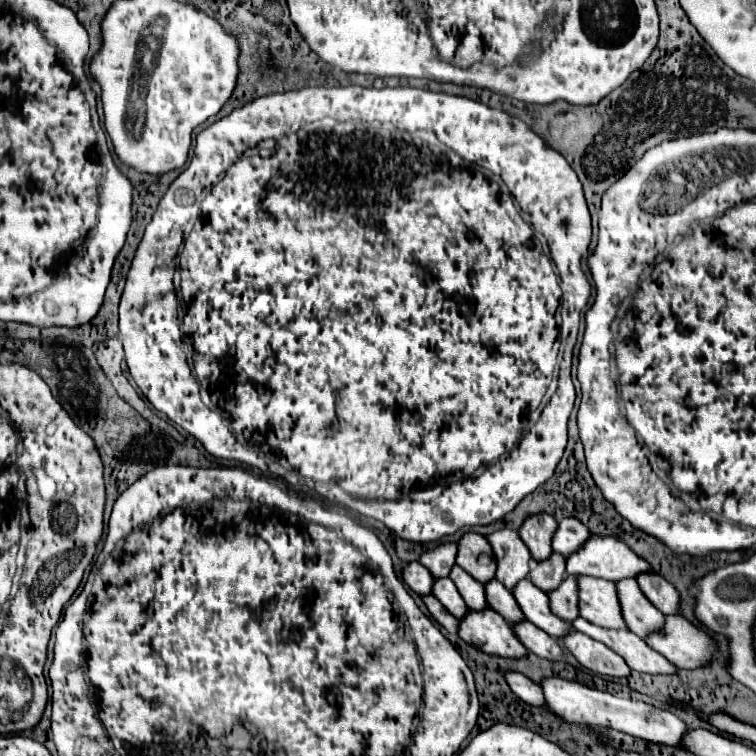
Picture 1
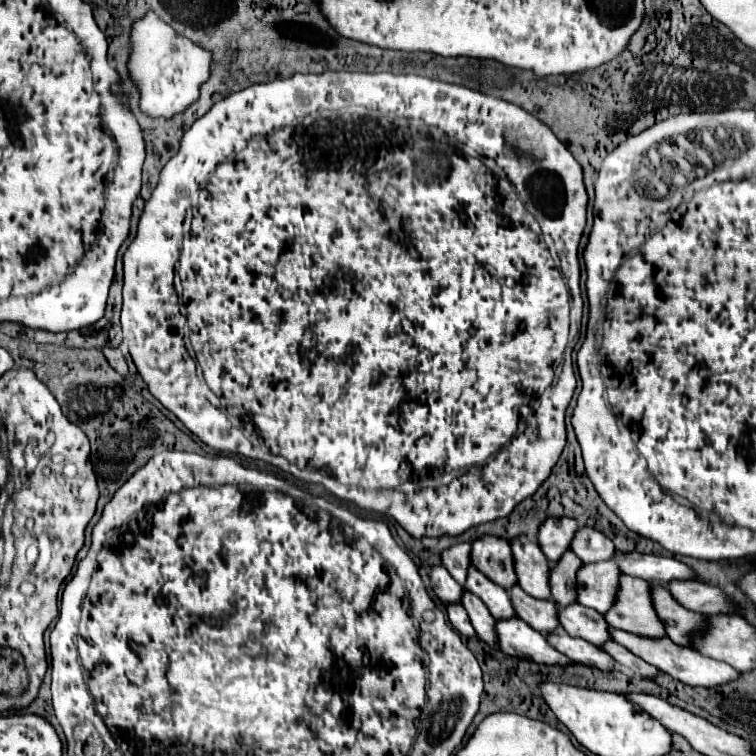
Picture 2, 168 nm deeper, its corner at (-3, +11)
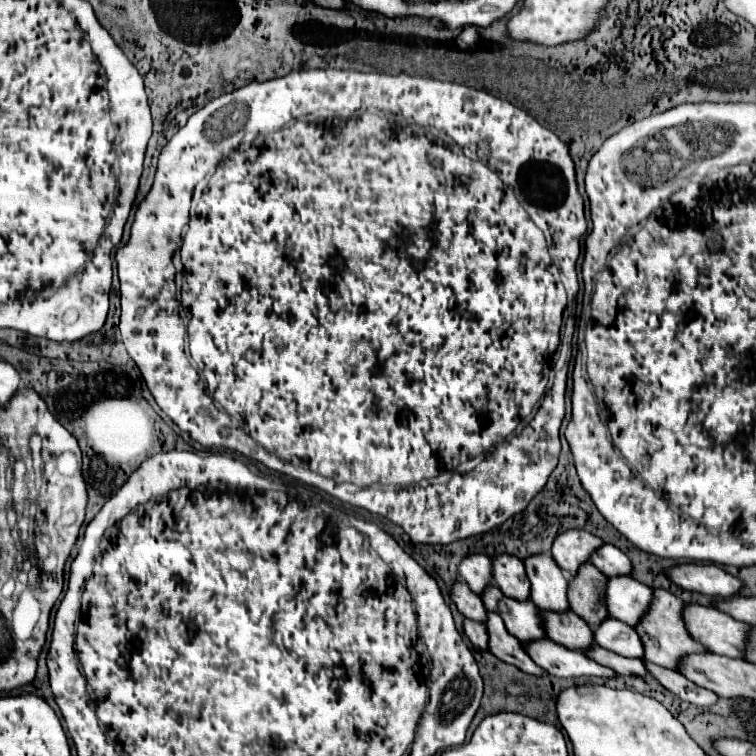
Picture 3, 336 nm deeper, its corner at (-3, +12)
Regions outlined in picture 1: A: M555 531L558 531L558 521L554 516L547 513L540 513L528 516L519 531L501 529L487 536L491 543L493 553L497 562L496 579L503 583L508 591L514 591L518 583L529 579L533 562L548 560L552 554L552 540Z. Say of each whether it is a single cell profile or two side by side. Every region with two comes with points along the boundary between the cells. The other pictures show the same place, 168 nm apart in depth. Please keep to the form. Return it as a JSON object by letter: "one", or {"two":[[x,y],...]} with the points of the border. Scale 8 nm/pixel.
{"A":{"two":[[518,531],[520,539],[530,551],[534,561]]}}

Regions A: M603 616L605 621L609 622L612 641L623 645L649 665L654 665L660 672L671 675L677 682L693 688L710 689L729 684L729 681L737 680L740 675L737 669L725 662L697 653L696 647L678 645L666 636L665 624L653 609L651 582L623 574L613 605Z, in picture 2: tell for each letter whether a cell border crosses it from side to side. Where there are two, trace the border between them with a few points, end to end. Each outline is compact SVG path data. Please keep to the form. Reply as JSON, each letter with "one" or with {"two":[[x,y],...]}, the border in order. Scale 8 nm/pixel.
{"A":{"two":[[609,626],[634,632],[637,635],[665,636]]}}

